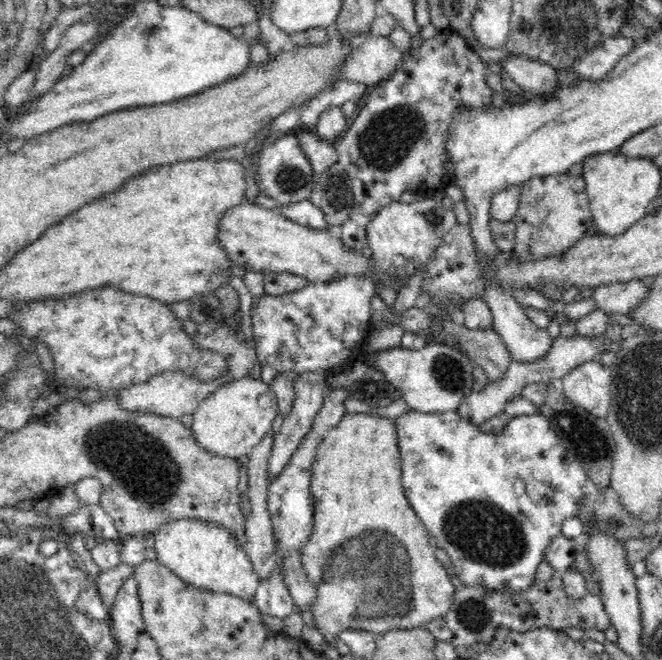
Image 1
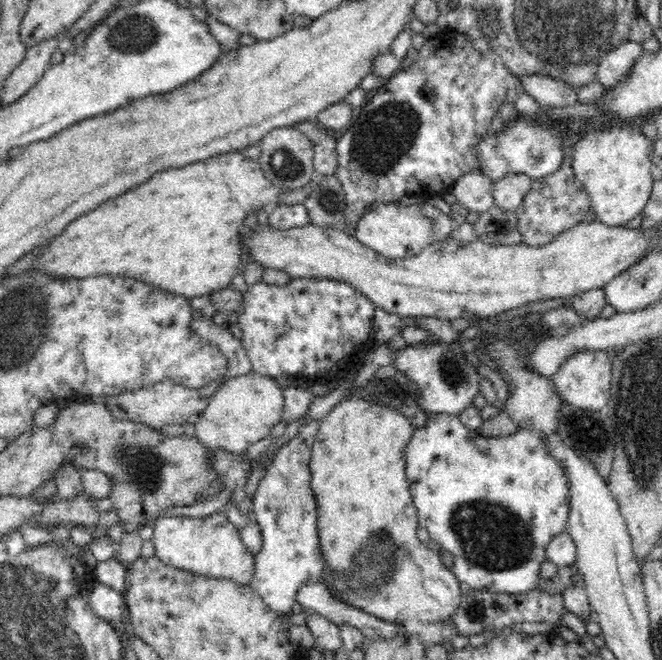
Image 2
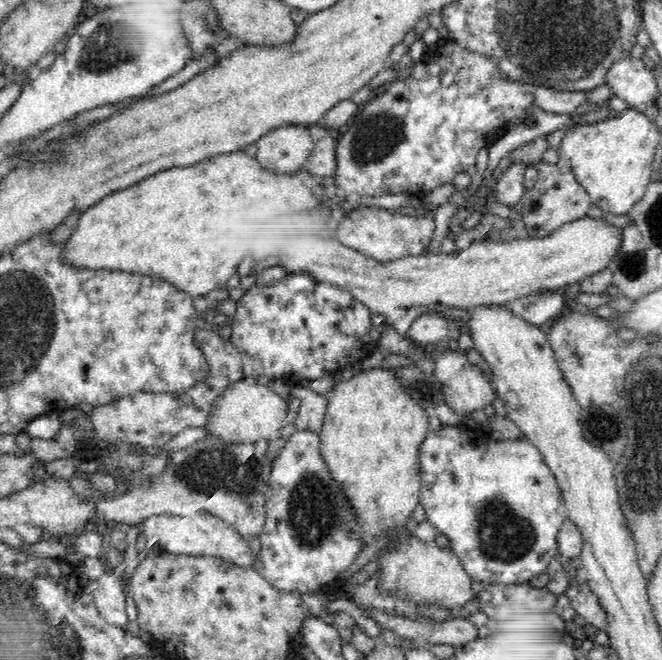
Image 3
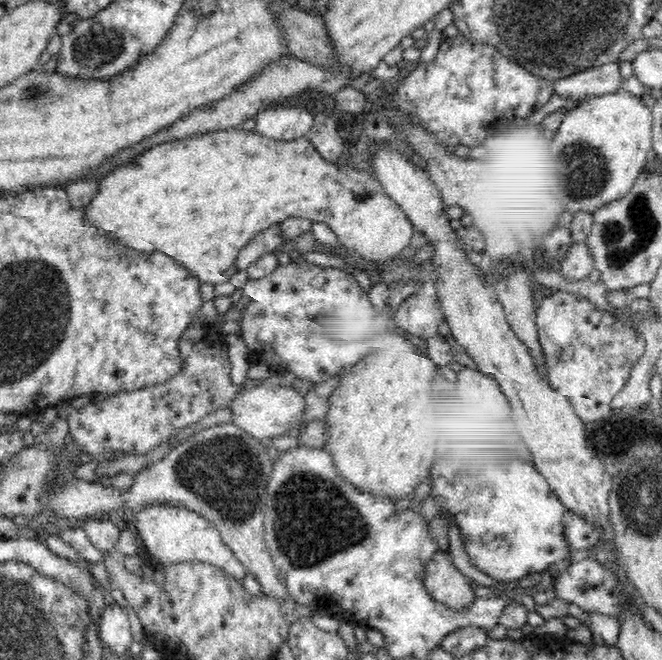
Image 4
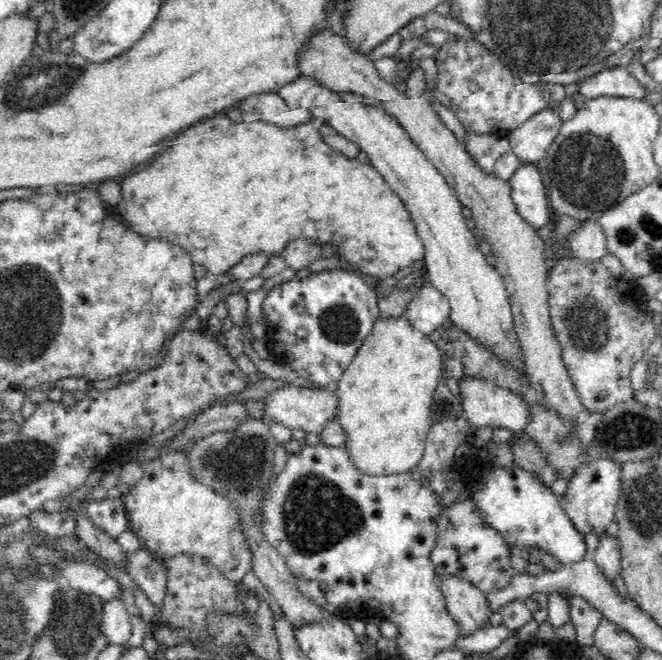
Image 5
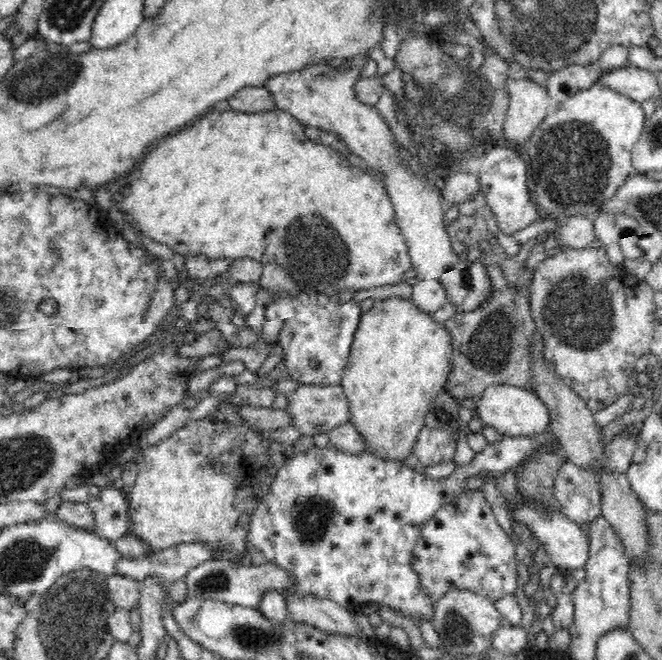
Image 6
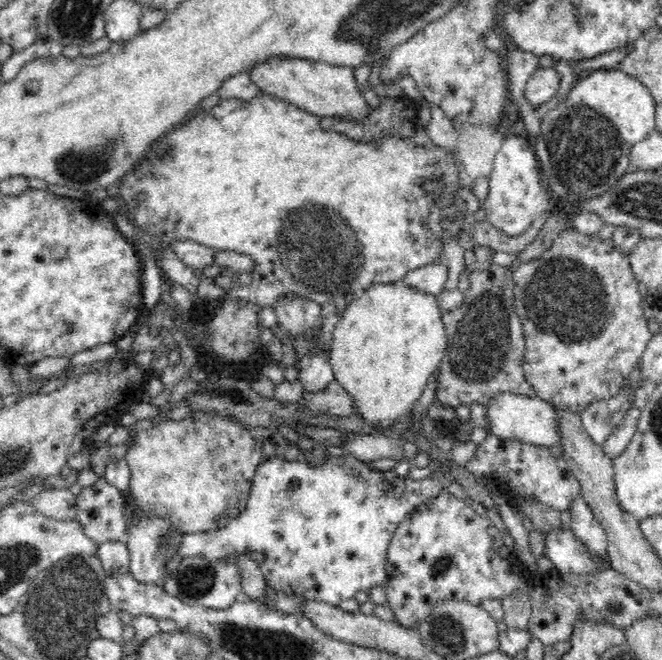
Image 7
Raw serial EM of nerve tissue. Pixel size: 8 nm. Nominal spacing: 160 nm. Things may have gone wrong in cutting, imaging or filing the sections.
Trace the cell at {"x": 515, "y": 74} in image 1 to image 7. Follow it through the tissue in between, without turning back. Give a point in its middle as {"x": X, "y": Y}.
{"x": 656, "y": 59}

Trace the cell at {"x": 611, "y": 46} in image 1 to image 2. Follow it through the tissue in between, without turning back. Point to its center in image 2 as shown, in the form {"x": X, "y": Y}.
{"x": 614, "y": 70}

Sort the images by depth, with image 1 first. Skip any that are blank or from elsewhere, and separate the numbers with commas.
1, 2, 3, 4, 5, 6, 7

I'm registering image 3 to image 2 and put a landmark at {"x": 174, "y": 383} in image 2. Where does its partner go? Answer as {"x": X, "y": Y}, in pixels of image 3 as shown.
{"x": 168, "y": 388}

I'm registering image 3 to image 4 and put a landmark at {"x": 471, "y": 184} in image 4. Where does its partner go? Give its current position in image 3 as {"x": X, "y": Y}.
{"x": 470, "y": 194}

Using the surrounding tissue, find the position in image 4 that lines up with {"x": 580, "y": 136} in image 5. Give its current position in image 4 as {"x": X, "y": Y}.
{"x": 572, "y": 129}

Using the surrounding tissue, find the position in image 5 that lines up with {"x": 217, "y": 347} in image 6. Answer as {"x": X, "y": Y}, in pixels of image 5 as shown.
{"x": 217, "y": 346}

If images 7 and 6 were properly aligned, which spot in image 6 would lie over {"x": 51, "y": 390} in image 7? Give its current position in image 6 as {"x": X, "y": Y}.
{"x": 59, "y": 389}

